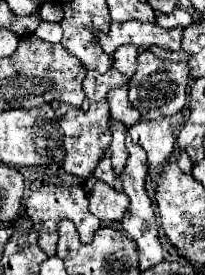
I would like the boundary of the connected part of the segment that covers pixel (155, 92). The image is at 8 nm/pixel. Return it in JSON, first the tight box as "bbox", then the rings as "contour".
{"bbox":[129,50,189,120],"contour":[[[143,50],[137,56],[137,72],[129,82],[129,100],[141,112],[143,120],[153,120],[153,118],[159,118],[159,116],[177,114],[185,106],[187,78],[189,78],[187,62],[159,60],[149,50]]]}

